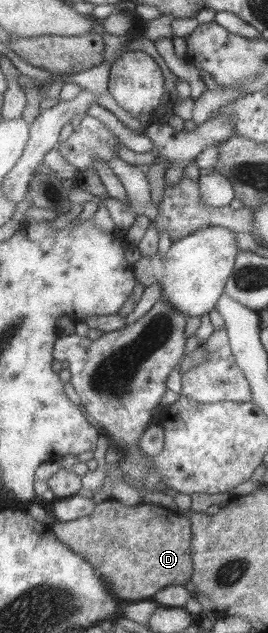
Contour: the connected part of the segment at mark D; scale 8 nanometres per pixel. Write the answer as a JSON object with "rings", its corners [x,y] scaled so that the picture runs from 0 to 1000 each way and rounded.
{"rings":[[[410,787],[388,790],[381,795],[369,795],[336,814],[321,814],[257,825],[201,825],[190,831],[190,837],[209,844],[209,848],[224,856],[243,858],[265,869],[276,869],[287,875],[299,875],[313,883],[321,883],[325,888],[336,888],[343,896],[354,899],[354,904],[373,912],[384,912],[384,918],[396,919],[403,927],[414,930],[410,937],[425,940],[425,943],[459,949],[571,946],[582,937],[590,937],[590,934],[597,934],[608,927],[631,924],[690,924],[690,921],[713,915],[720,907],[720,886],[709,870],[709,856],[716,852],[709,815],[679,814],[679,810],[653,809],[616,799],[541,795],[515,798],[463,798],[440,790]]]}

